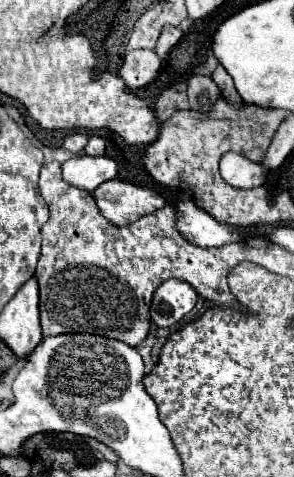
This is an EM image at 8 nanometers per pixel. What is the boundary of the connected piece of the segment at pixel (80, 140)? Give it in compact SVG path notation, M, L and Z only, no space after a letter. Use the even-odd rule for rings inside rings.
M70 134L70 136L64 140L62 146L64 146L66 150L74 152L74 154L80 154L80 152L84 150L86 142L88 142L88 136L84 136L84 134Z

